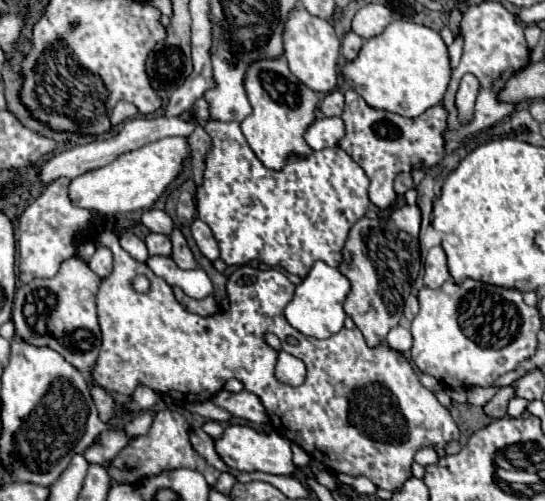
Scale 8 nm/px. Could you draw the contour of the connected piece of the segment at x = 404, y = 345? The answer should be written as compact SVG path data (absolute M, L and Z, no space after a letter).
M398 324L394 330L390 330L390 334L386 336L386 342L390 348L394 348L398 352L406 352L412 348L412 334L408 328Z

